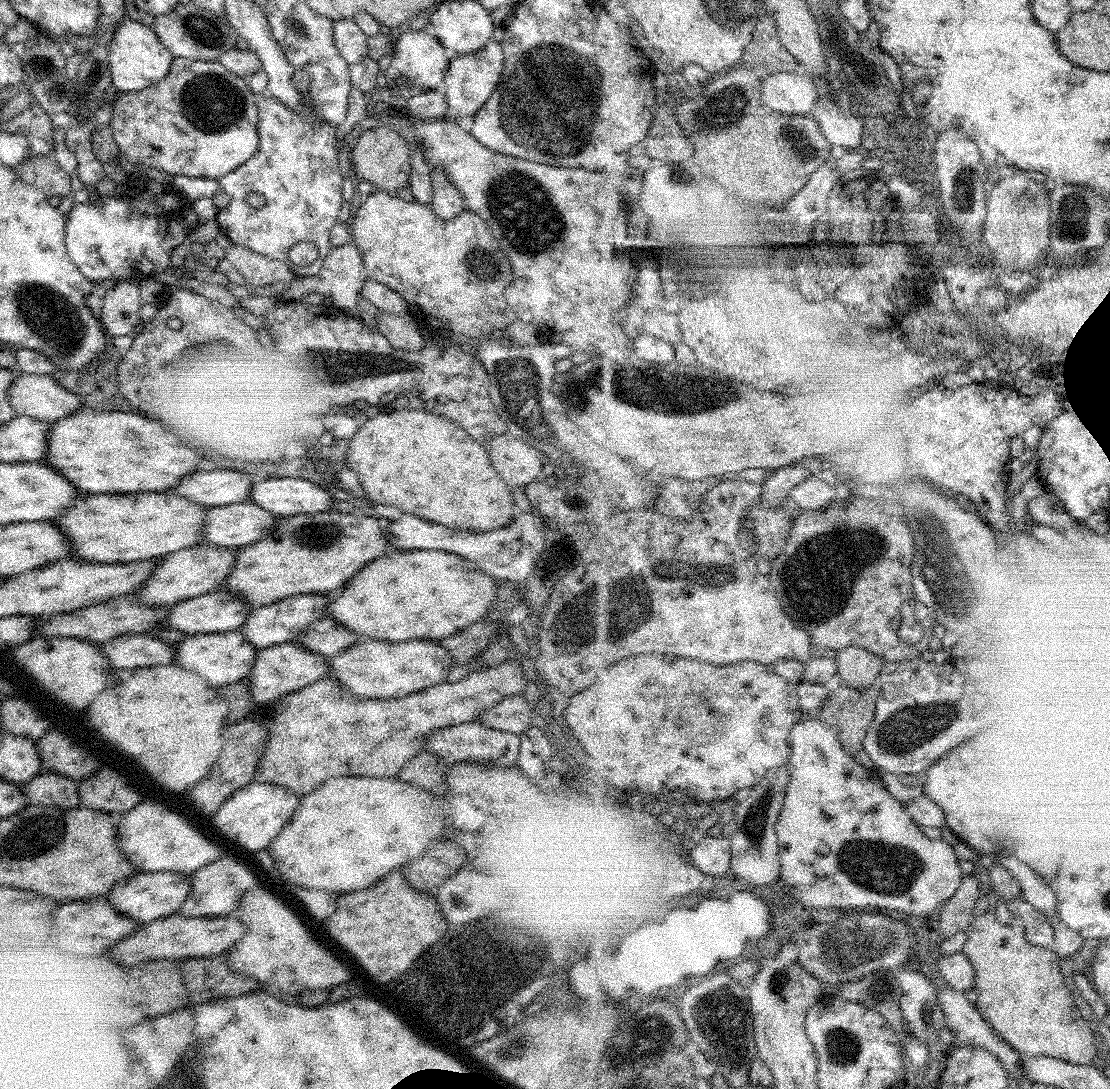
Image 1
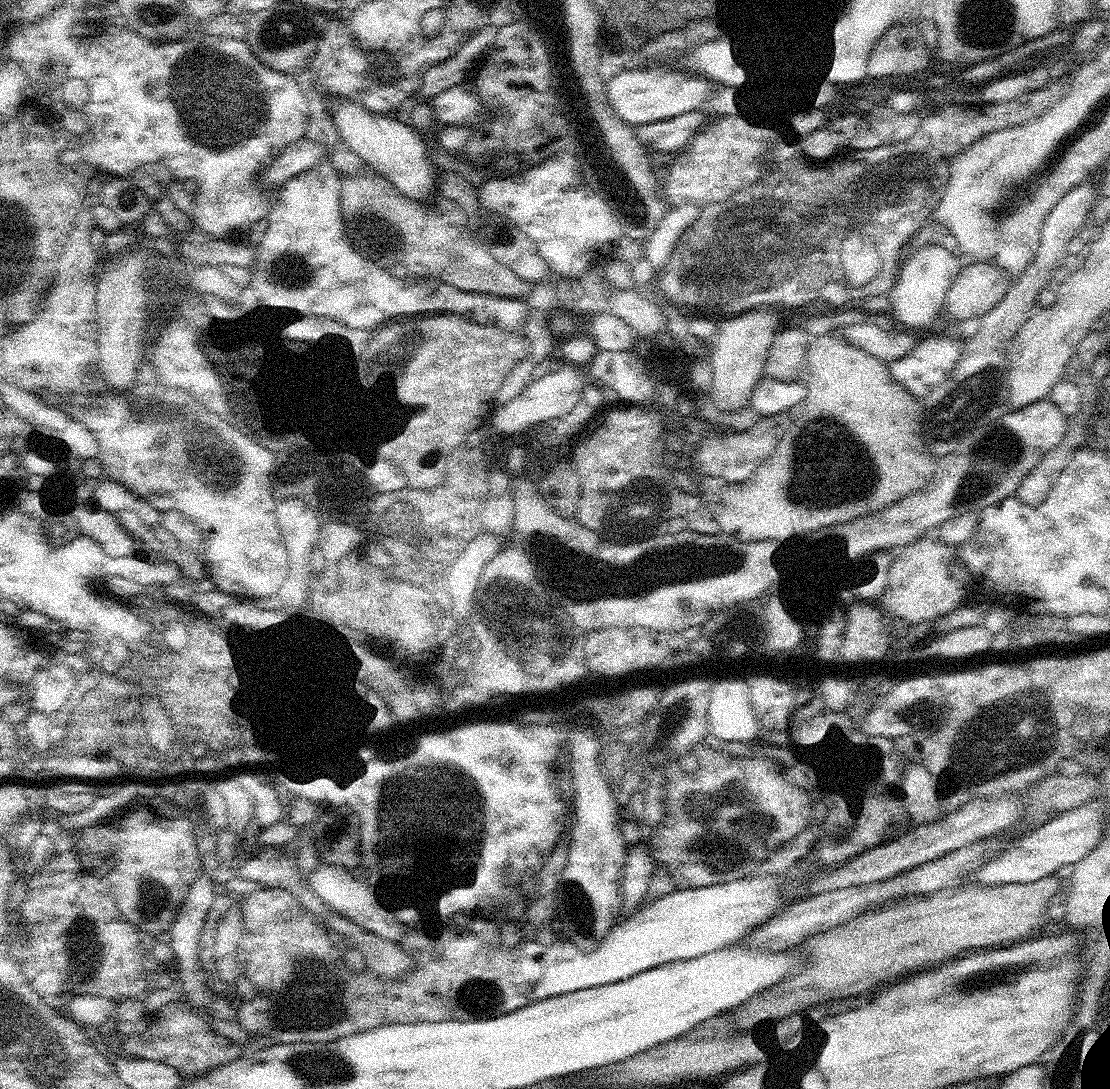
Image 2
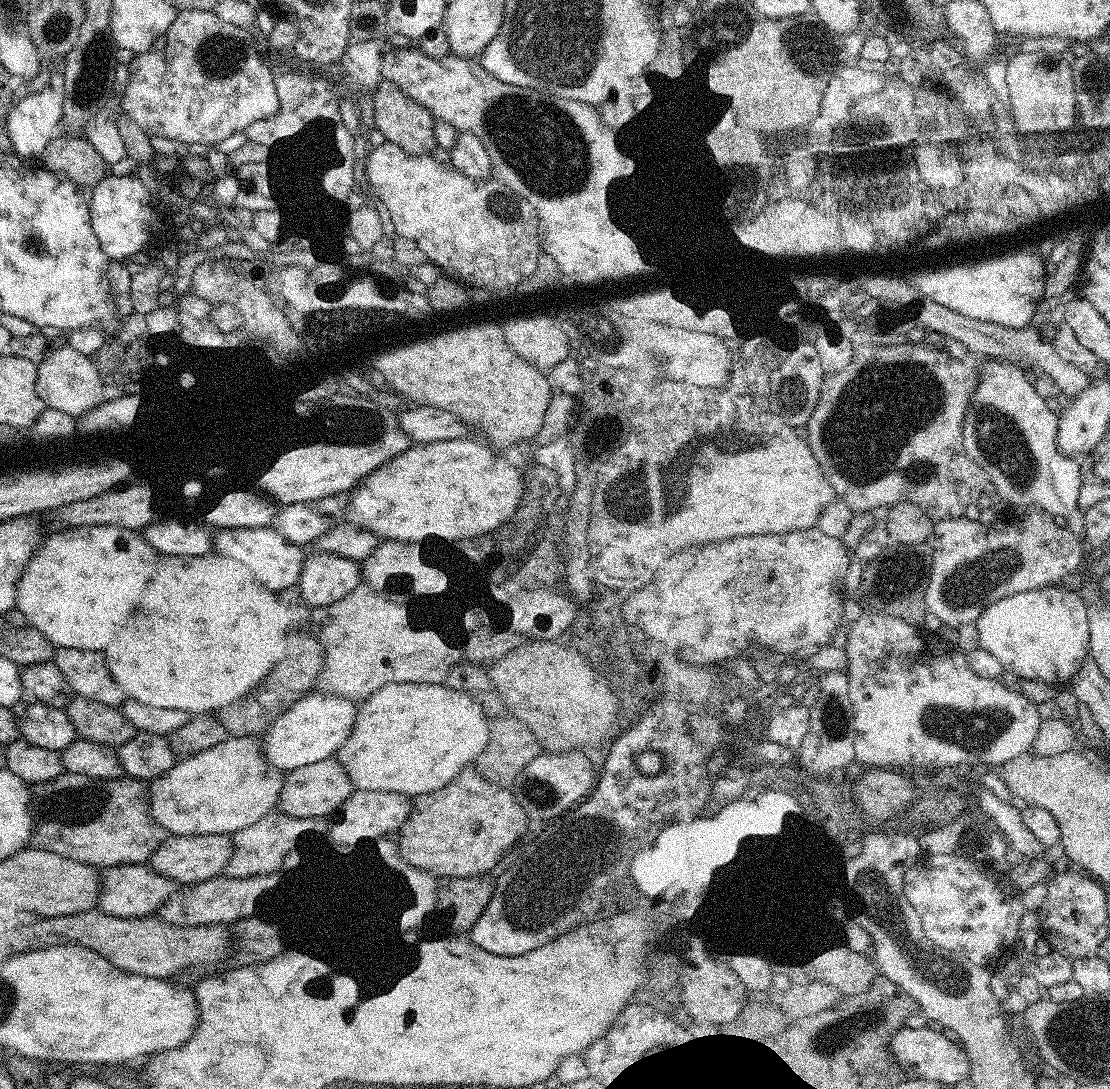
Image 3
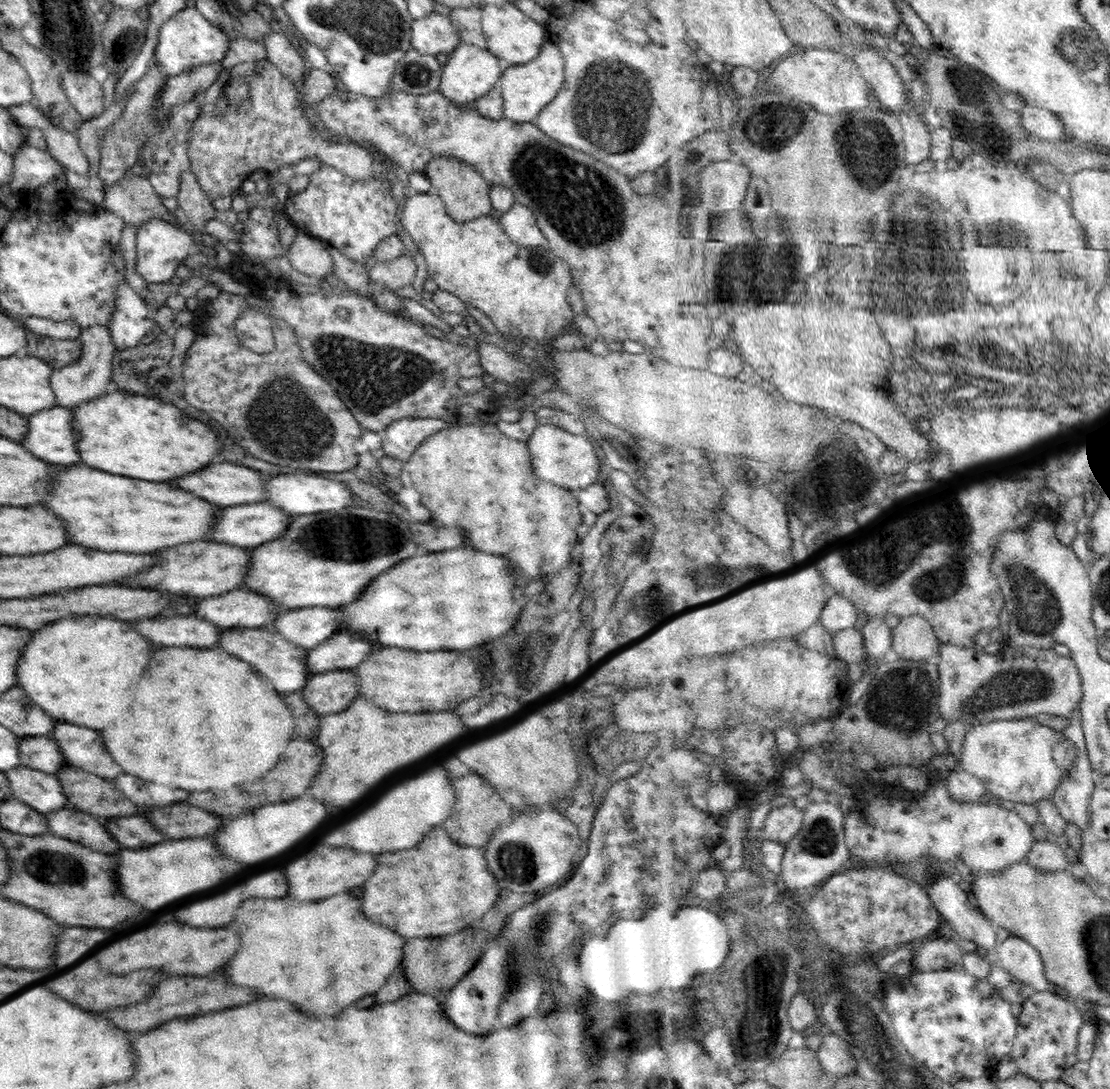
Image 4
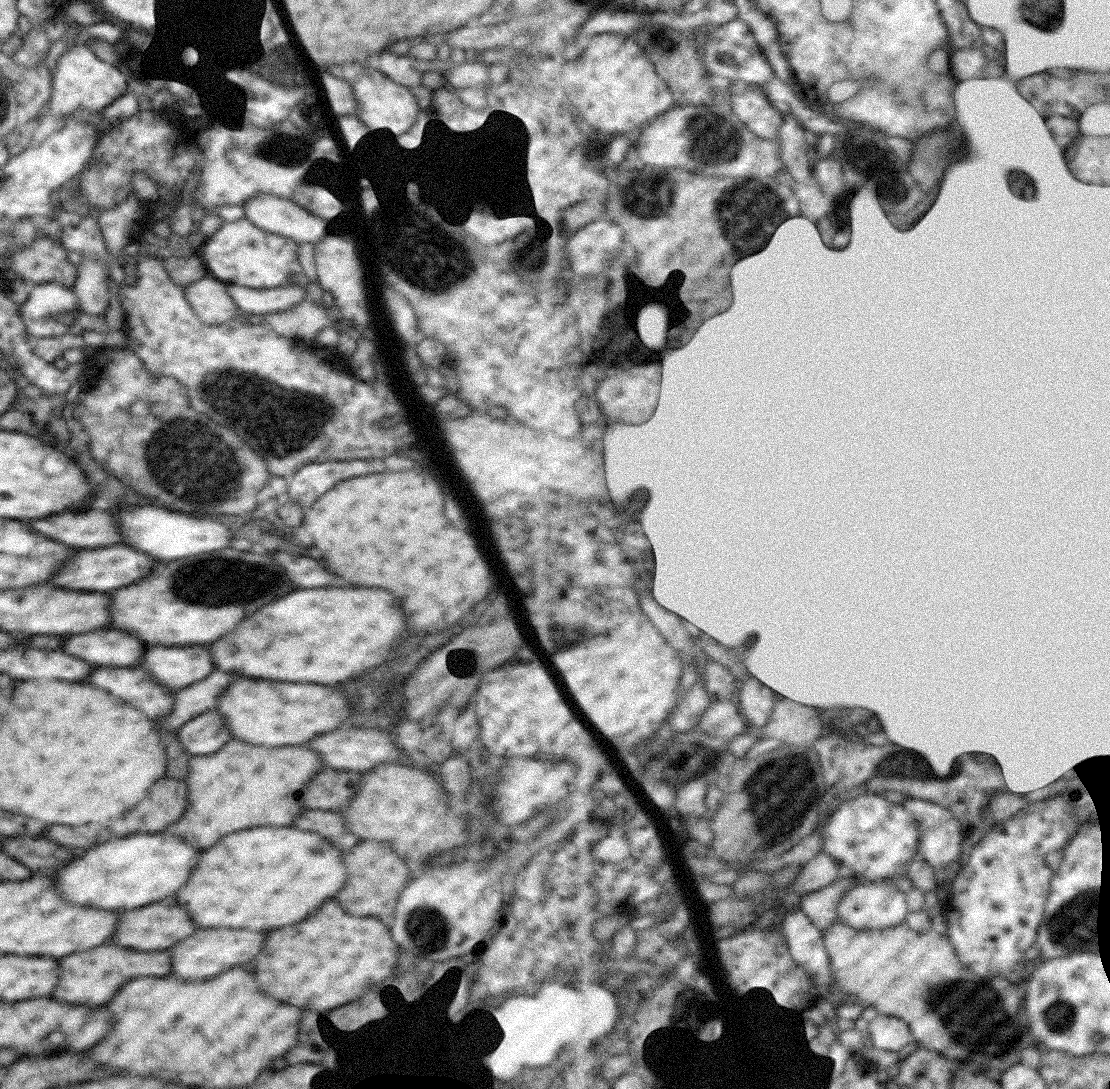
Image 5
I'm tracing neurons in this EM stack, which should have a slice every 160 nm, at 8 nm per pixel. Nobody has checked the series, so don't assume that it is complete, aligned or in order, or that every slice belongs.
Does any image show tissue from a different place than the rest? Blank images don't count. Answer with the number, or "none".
2

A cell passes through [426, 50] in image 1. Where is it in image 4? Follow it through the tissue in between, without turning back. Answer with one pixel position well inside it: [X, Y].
[470, 71]

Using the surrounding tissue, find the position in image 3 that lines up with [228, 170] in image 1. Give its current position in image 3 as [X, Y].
[243, 127]

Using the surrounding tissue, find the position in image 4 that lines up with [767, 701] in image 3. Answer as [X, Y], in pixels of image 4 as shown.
[759, 799]

